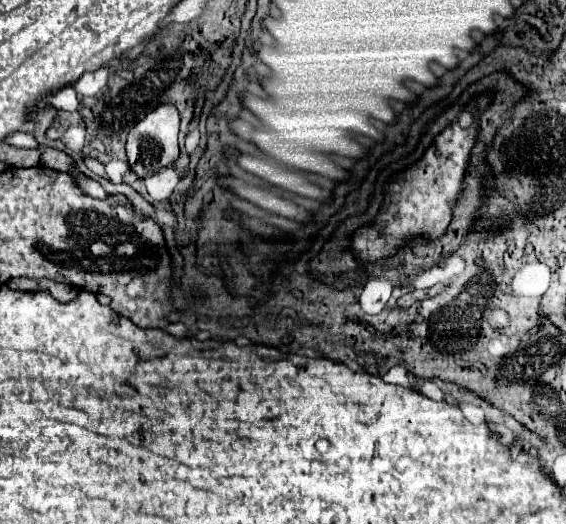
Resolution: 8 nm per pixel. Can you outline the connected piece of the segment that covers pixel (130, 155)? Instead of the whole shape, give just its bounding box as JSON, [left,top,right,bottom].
[127,105,179,177]

